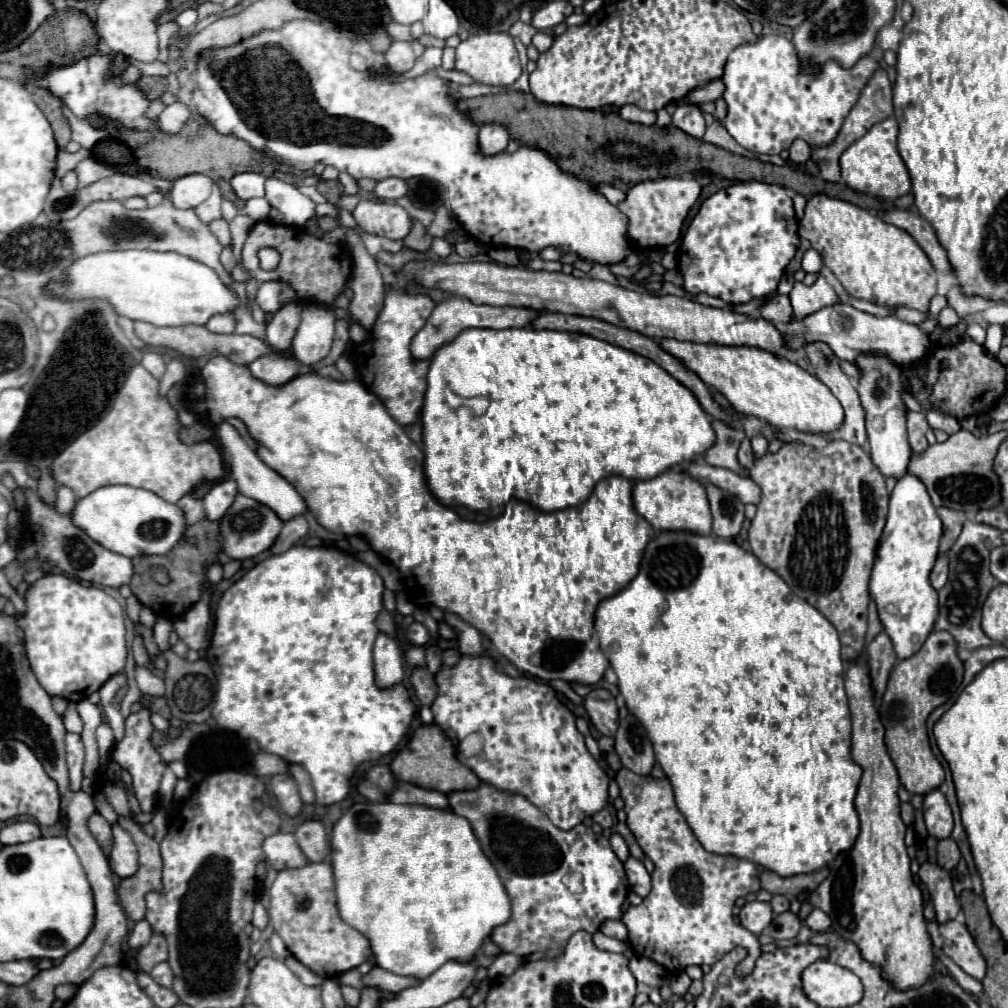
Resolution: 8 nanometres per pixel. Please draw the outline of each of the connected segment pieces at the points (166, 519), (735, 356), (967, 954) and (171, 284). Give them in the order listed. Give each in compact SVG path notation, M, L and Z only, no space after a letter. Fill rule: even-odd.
M108 485L82 497L72 511L72 521L102 547L124 557L166 555L186 533L184 511L178 505L128 485Z
M662 339L660 345L690 367L706 385L718 389L734 411L742 415L754 415L778 429L796 429L802 433L832 433L844 423L844 409L832 391L786 357L752 347L720 347L676 339Z
M954 919L950 925L938 925L937 922L927 922L927 930L932 937L932 943L942 949L964 973L982 981L986 975L986 961L978 951L972 935L966 929L964 919Z
M138 249L96 253L78 259L68 269L68 281L52 283L48 289L68 299L108 299L118 315L160 327L206 325L210 317L234 313L240 307L240 297L236 291L224 285L212 267L178 253Z

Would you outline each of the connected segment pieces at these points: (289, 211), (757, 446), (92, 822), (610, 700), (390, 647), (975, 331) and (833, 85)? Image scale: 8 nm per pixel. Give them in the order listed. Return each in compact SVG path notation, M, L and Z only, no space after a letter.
M276 177L266 179L266 199L284 217L284 225L302 227L308 219L316 217L316 203L302 195L294 185Z
M756 435L750 439L752 443L752 451L754 451L754 457L756 459L762 459L766 455L766 449L768 449L768 441L762 437L762 435Z
M94 811L90 815L90 819L88 819L88 829L90 829L92 837L98 841L98 845L102 847L104 855L110 857L112 843L114 843L114 839L112 839L112 825L98 811Z
M594 689L586 695L584 707L592 725L606 737L614 737L618 729L618 707L614 697L606 689Z
M378 633L374 643L374 671L378 687L390 687L404 677L404 657L394 637Z
M972 323L968 329L966 329L966 337L970 337L972 341L976 341L976 343L984 343L984 339L986 339L986 329L982 327L982 325L978 325L978 323Z
M760 35L754 43L744 43L736 47L724 65L722 81L726 85L724 89L724 101L728 105L728 113L724 117L726 131L740 143L744 149L752 153L768 153L768 155L780 155L784 149L788 151L796 139L804 139L812 149L828 147L836 135L842 129L842 123L854 103L858 101L862 89L878 69L878 61L870 55L864 55L854 67L844 69L836 61L826 61L822 65L816 65L812 57L808 61L802 61L796 53L796 47L792 41L780 35Z

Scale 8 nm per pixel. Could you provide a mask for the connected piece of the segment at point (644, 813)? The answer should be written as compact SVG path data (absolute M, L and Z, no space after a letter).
M620 769L616 775L616 783L620 785L620 795L624 799L624 811L628 815L626 823L634 833L642 851L654 861L654 867L656 867L652 873L650 895L644 897L644 901L638 907L634 905L628 907L628 911L622 915L622 923L628 929L628 941L634 953L640 957L652 959L672 975L684 971L690 965L704 965L704 963L714 965L722 955L726 955L738 945L748 949L750 957L758 959L762 955L762 949L756 935L736 925L732 915L732 909L738 897L756 893L760 889L758 867L746 859L738 859L730 855L714 855L704 851L676 807L672 785L668 779L654 779L650 775L642 777L642 775L630 773L628 769Z

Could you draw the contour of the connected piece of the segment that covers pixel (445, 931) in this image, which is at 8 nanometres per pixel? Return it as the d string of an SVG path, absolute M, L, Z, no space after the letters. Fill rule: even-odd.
M356 803L334 825L330 843L338 913L368 937L376 965L390 973L426 979L446 961L470 963L484 939L510 919L510 899L494 865L482 853L470 823L450 809Z

